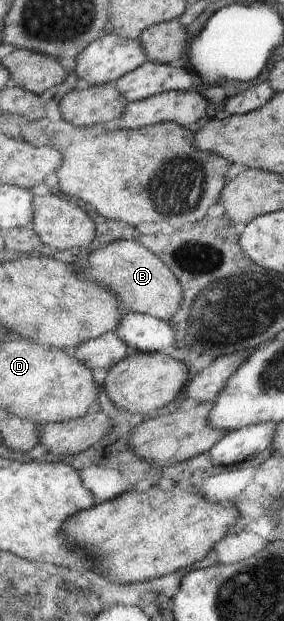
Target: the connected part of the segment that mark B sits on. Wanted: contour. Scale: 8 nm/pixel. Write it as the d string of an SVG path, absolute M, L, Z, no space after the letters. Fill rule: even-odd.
M130 239L109 242L84 256L77 253L71 265L84 281L92 281L110 291L118 301L117 310L122 315L142 313L168 323L182 300L180 285L172 271L141 244Z

